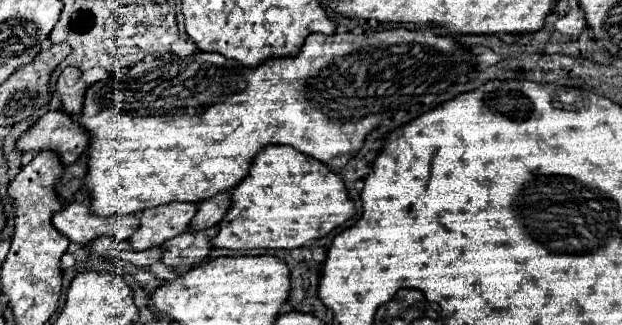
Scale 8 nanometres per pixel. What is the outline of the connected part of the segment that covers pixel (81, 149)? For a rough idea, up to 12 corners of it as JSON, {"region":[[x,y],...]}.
{"region":[[62,110],[46,112],[18,148],[74,164],[92,136]]}

